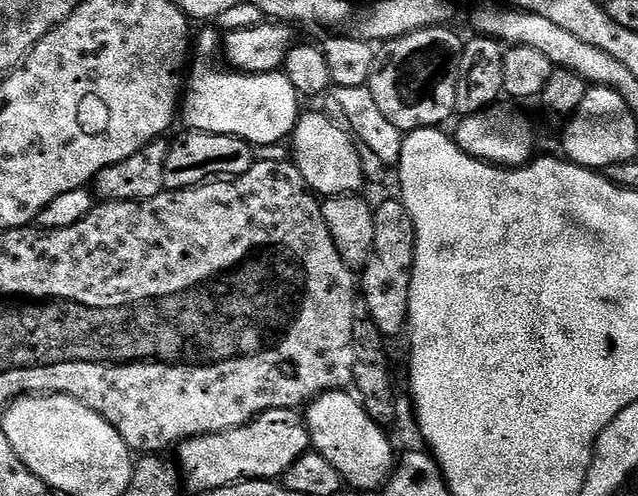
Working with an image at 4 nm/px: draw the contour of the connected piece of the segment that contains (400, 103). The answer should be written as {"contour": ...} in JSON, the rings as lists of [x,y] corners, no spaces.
{"contour":[[[449,26],[425,27],[416,33],[408,33],[399,39],[392,39],[389,43],[383,43],[377,48],[372,65],[372,77],[368,86],[376,105],[380,107],[380,112],[400,132],[409,133],[425,127],[441,128],[446,125],[442,123],[455,118],[458,111],[456,85],[460,73],[464,39],[463,36],[460,37],[456,32],[450,30]]]}

